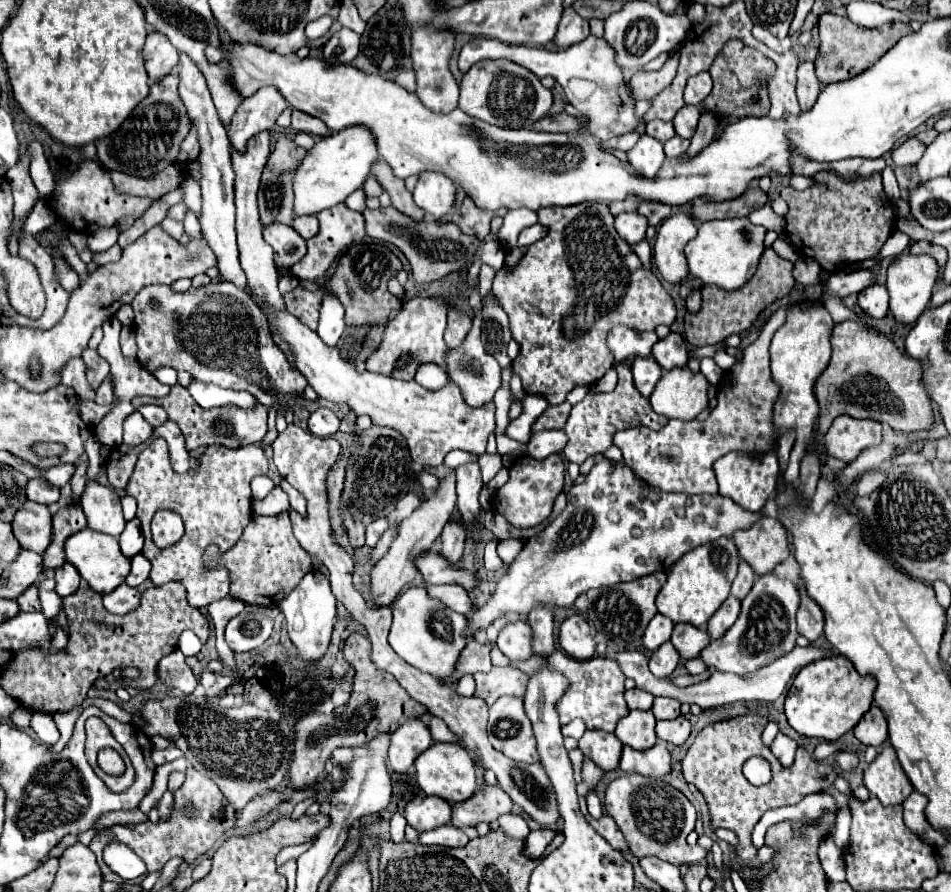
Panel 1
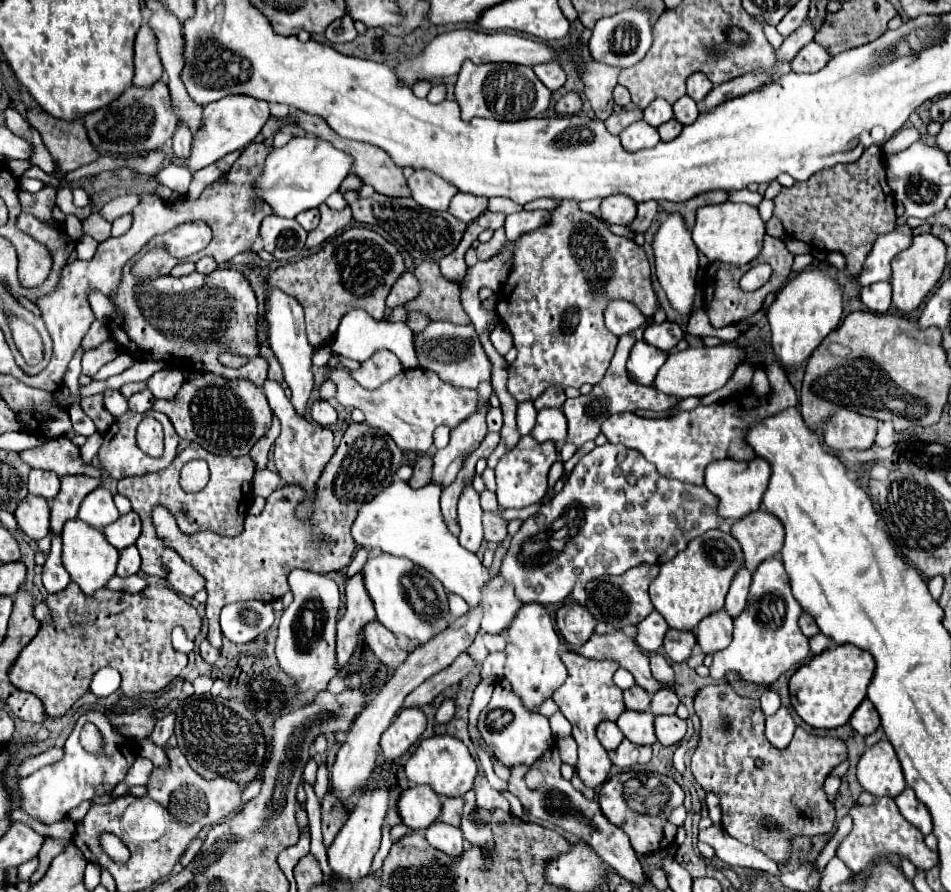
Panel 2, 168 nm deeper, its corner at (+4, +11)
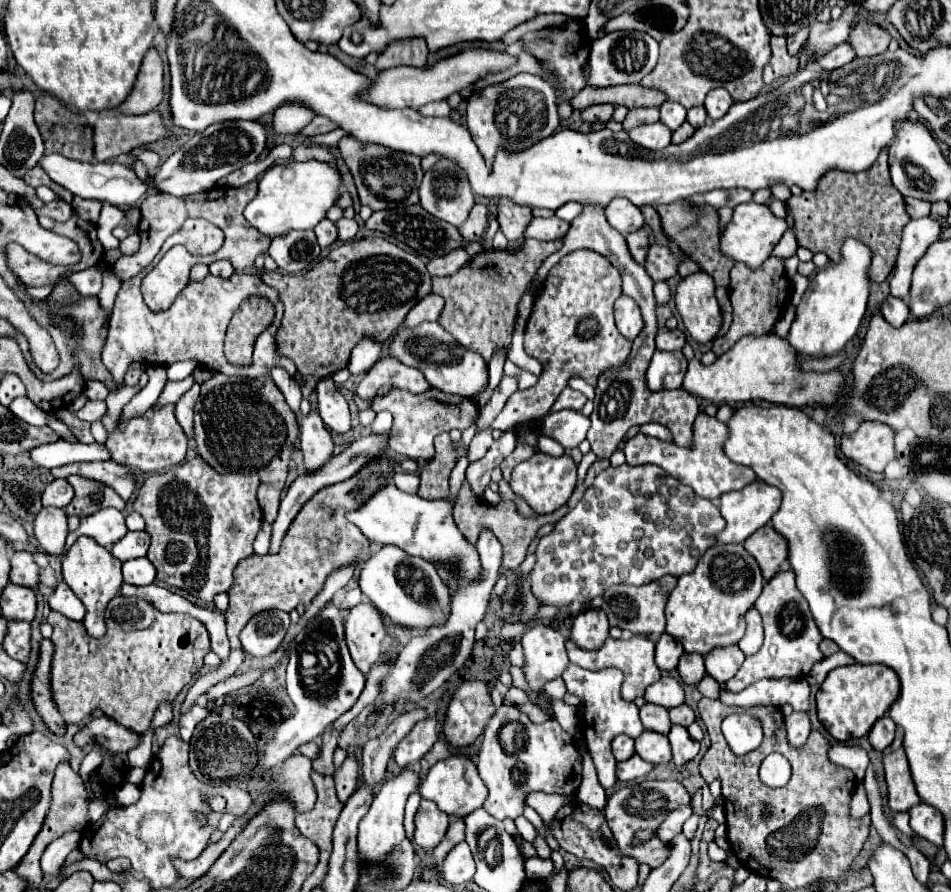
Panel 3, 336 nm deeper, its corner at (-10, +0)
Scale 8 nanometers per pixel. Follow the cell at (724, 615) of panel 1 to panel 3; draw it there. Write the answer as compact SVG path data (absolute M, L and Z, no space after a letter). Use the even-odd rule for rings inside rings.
M737 646L715 648L711 654L705 656L705 668L707 668L707 674L713 676L719 684L725 684L735 676L743 660L745 660L745 654Z

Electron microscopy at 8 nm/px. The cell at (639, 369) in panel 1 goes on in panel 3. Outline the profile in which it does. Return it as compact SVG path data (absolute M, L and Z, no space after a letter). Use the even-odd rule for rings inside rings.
M655 350L647 370L647 386L653 392L665 388L681 388L685 372L687 372L687 358L681 352Z

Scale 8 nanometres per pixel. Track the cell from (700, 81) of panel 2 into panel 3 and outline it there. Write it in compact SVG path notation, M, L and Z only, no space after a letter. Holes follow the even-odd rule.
M715 88L715 90L711 90L709 94L707 94L707 98L705 98L705 108L707 108L707 116L709 118L721 118L729 108L731 108L731 104L733 104L733 98L729 96L729 92L727 90L723 90L723 88Z

